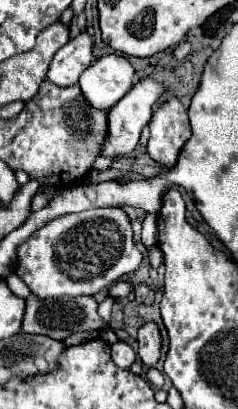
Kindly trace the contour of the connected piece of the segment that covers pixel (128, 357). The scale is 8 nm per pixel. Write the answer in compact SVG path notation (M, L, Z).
M117 341L115 345L111 345L111 357L115 361L117 367L123 367L123 369L129 369L131 363L137 359L137 353L133 351L133 347L125 341Z

